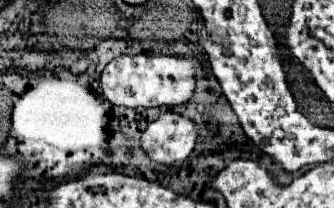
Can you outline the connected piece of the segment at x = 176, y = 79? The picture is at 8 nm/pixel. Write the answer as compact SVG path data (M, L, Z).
M121 55L113 59L101 73L103 97L121 107L161 107L179 105L189 101L195 89L195 71L191 61L179 57L155 57L155 55Z

